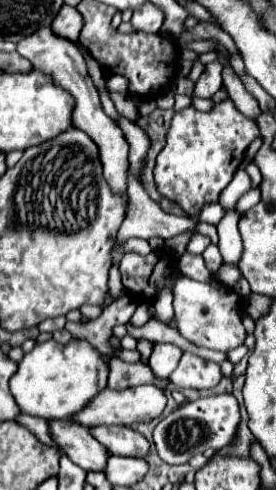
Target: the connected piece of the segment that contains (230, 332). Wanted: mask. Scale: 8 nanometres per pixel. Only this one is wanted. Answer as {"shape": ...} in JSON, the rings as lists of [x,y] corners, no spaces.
{"shape":[[[181,276],[175,282],[175,292],[177,292],[177,298],[173,298],[173,308],[175,308],[179,332],[183,338],[187,338],[189,342],[195,342],[197,346],[205,346],[221,352],[229,352],[243,344],[245,326],[241,324],[241,318],[239,318],[239,308],[243,302],[233,290],[227,288],[227,294],[221,294],[211,284],[197,282],[189,276]]]}

